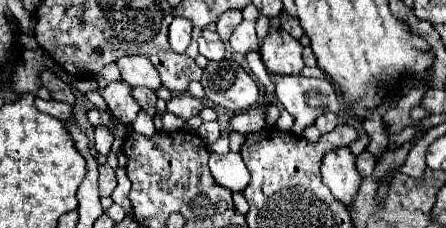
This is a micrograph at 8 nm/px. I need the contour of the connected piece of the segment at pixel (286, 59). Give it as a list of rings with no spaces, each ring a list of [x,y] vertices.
[[[270,27],[268,37],[262,41],[260,55],[270,73],[300,75],[304,69],[302,45],[282,27]]]

